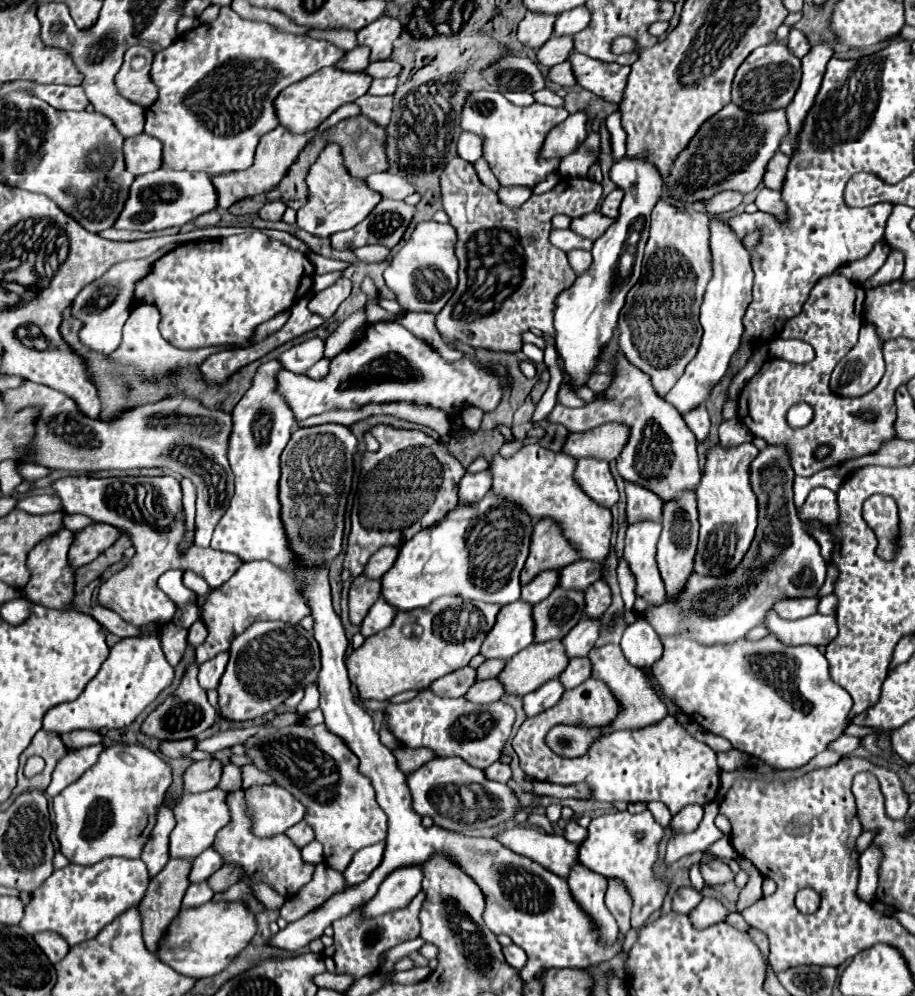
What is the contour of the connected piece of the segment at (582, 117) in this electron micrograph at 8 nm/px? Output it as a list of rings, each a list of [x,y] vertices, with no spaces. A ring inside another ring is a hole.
[[[576,111],[568,115],[566,121],[556,125],[548,135],[540,149],[542,159],[564,159],[566,155],[572,155],[578,145],[586,139],[586,111]]]

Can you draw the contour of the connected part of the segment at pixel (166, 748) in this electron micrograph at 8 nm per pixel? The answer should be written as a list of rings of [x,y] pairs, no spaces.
[[[190,737],[190,739],[180,739],[180,741],[160,741],[160,753],[166,755],[166,757],[186,757],[190,755],[194,749],[196,749],[196,739]]]

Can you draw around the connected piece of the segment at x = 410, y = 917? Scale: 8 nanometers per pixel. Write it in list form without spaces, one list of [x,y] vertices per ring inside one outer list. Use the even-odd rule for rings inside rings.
[[[418,893],[412,903],[406,909],[392,911],[384,917],[376,917],[372,921],[360,921],[360,911],[350,913],[348,917],[334,921],[334,943],[325,948],[323,957],[327,971],[332,971],[336,975],[350,975],[354,979],[372,975],[378,971],[378,955],[402,941],[416,939],[420,935],[420,923],[418,923],[418,911],[424,901],[424,893]]]

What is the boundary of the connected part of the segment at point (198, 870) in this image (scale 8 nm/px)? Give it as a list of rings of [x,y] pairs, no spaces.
[[[206,849],[204,853],[200,853],[194,861],[192,861],[192,869],[190,869],[190,883],[202,883],[206,881],[216,869],[222,867],[222,859],[214,849]]]

